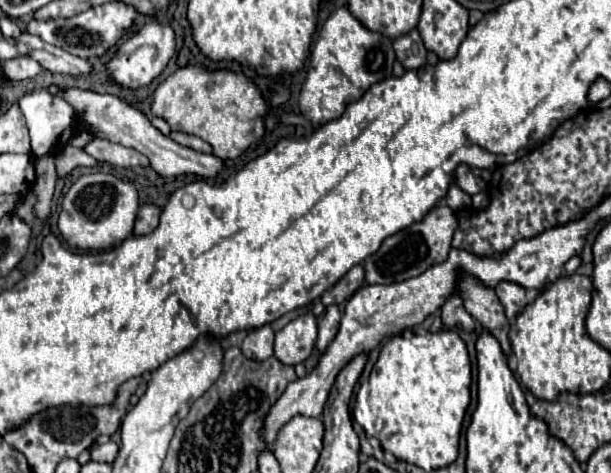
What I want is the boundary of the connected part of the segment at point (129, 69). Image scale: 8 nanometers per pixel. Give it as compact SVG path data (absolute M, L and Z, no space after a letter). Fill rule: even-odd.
M156 21L146 23L134 37L126 39L126 43L120 45L116 57L108 63L110 77L124 87L148 85L154 77L158 77L164 71L164 67L172 59L172 55L174 55L174 31Z

